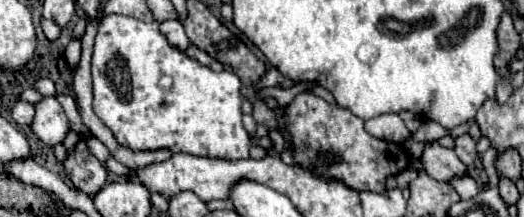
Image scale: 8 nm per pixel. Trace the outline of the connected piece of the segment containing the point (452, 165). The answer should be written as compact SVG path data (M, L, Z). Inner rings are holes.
M437 141L425 145L421 163L425 173L437 181L449 181L455 175L467 173L467 165L461 163L461 159L457 159L455 151L441 147Z

